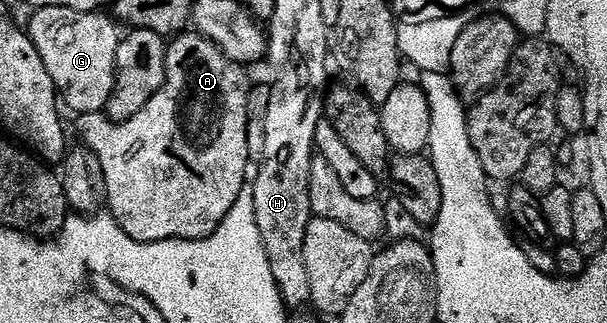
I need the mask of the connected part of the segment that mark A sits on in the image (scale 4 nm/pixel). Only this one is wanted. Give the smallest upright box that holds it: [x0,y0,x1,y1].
[76,32,251,242]

